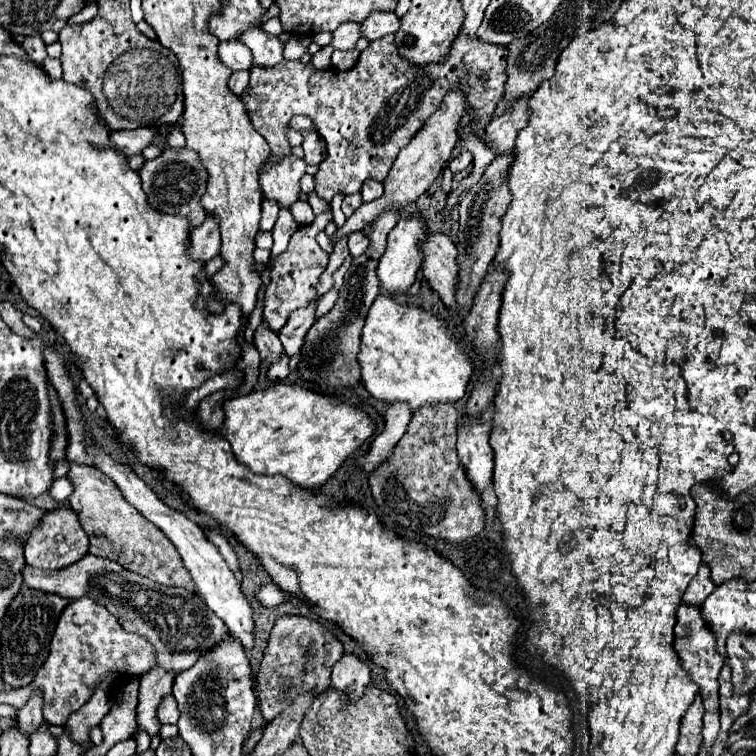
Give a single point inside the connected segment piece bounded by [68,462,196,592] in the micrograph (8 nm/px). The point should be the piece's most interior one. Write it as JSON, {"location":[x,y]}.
{"location":[117,531]}

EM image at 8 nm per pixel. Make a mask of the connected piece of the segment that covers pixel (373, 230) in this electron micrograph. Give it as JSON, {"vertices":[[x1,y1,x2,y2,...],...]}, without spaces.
{"vertices":[[384,212,378,220,368,224,364,228,370,248,354,258,344,284,340,288,340,298,336,306,322,316,306,334,304,346,300,350,300,362,298,362,298,374,304,380,306,386,312,390,332,392,338,388,352,388,360,380,360,364,358,364,358,350,360,350,360,332,366,320,366,314,374,302,374,298,380,294,380,282,376,280,376,260,384,254,386,248,386,236,396,226,396,220,400,218,400,212]]}

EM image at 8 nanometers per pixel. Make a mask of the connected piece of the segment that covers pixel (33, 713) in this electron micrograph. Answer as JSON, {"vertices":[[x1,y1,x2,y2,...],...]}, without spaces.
{"vertices":[[34,694,28,700,28,704,18,712,18,724,20,724,20,728,24,728,24,732,28,732,28,736,32,732,36,732,44,724,44,718,42,718,42,698,40,698,40,694]]}

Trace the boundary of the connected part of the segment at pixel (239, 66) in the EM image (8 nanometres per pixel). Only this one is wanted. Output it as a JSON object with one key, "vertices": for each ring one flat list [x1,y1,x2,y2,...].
{"vertices":[[240,40,220,42,220,60,232,70,250,70,252,68,252,52,248,46,240,44]]}

